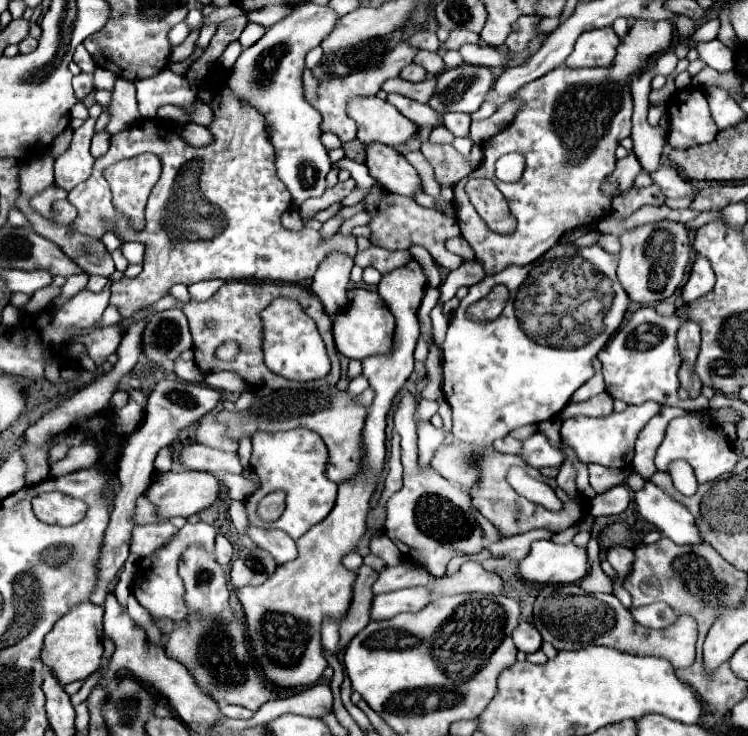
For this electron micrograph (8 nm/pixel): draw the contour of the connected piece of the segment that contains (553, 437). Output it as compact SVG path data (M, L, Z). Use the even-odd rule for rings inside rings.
M554 416L552 420L540 422L540 424L538 424L538 432L542 432L544 436L548 436L548 440L550 440L556 448L560 448L560 450L562 450L562 440L560 440L560 434L558 434L560 424L562 424L560 416Z

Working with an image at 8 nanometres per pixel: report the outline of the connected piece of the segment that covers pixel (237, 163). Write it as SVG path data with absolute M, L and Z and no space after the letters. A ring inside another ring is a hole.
M220 82L218 86L218 96L220 104L214 108L214 120L208 126L212 132L214 140L212 144L204 148L194 148L186 144L184 140L178 138L174 130L162 132L158 126L152 128L146 126L146 122L140 122L136 126L130 126L118 134L112 136L110 150L106 156L98 158L94 162L94 172L92 176L72 188L68 192L68 200L76 206L78 216L74 220L74 228L82 234L88 234L92 238L100 238L106 228L102 226L102 220L114 220L116 230L120 232L122 240L132 240L132 242L146 242L148 244L148 254L144 258L144 270L136 278L122 278L120 282L114 282L110 286L112 298L110 302L118 306L122 318L130 318L136 310L160 300L174 284L194 284L202 280L242 280L242 278L254 278L254 280L274 280L274 282L302 282L306 278L312 278L318 264L324 260L324 256L332 250L344 252L354 258L356 254L356 238L354 236L342 236L336 232L328 240L322 240L320 232L304 226L302 230L286 230L280 224L280 214L290 208L290 192L284 186L284 182L276 176L276 166L274 166L274 148L272 142L268 140L268 130L264 124L264 116L252 104L246 100L236 98L236 94L228 88L226 82ZM152 152L160 156L162 160L162 174L156 186L152 188L152 194L146 204L146 226L142 230L134 230L130 220L118 212L112 204L112 192L110 184L104 178L104 170L120 160L134 158L138 154Z

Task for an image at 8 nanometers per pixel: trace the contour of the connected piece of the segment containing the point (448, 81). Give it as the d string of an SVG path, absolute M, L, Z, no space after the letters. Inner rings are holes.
M464 64L440 74L436 94L430 98L430 106L440 114L444 112L470 114L480 108L492 86L494 72L490 68Z

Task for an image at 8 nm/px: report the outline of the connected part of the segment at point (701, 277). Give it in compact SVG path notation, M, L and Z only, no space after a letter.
M698 254L696 260L694 260L694 264L692 264L690 278L684 284L684 288L682 288L682 300L684 302L694 302L696 298L708 294L714 288L714 282L716 282L714 270L710 268L708 260Z

